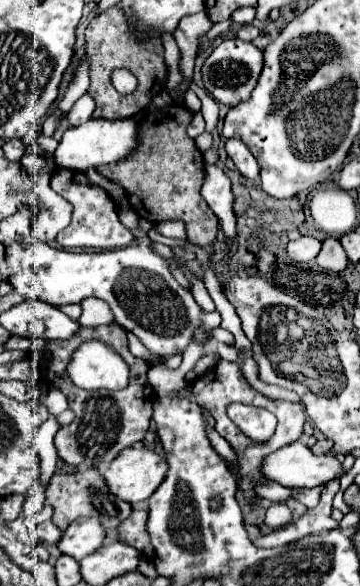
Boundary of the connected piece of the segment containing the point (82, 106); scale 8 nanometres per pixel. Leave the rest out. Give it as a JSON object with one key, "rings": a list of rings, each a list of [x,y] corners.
{"rings":[[[85,93],[85,95],[71,107],[71,111],[67,113],[67,119],[69,119],[71,125],[79,125],[79,123],[89,121],[89,117],[93,115],[93,111],[95,111],[95,101],[93,101],[91,95]]]}

